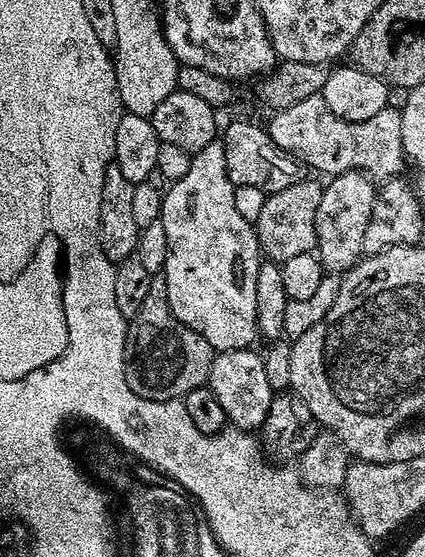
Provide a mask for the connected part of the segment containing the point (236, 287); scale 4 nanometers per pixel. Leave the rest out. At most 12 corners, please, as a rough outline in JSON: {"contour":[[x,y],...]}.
{"contour":[[220,139],[161,197],[167,302],[214,353],[258,339],[254,225]]}

